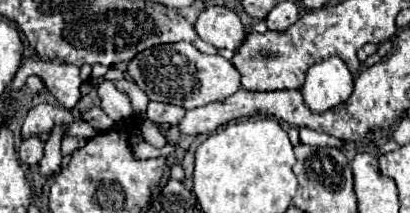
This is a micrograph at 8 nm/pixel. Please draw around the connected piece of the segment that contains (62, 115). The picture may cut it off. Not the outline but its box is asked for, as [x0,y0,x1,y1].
[21,103,73,139]

